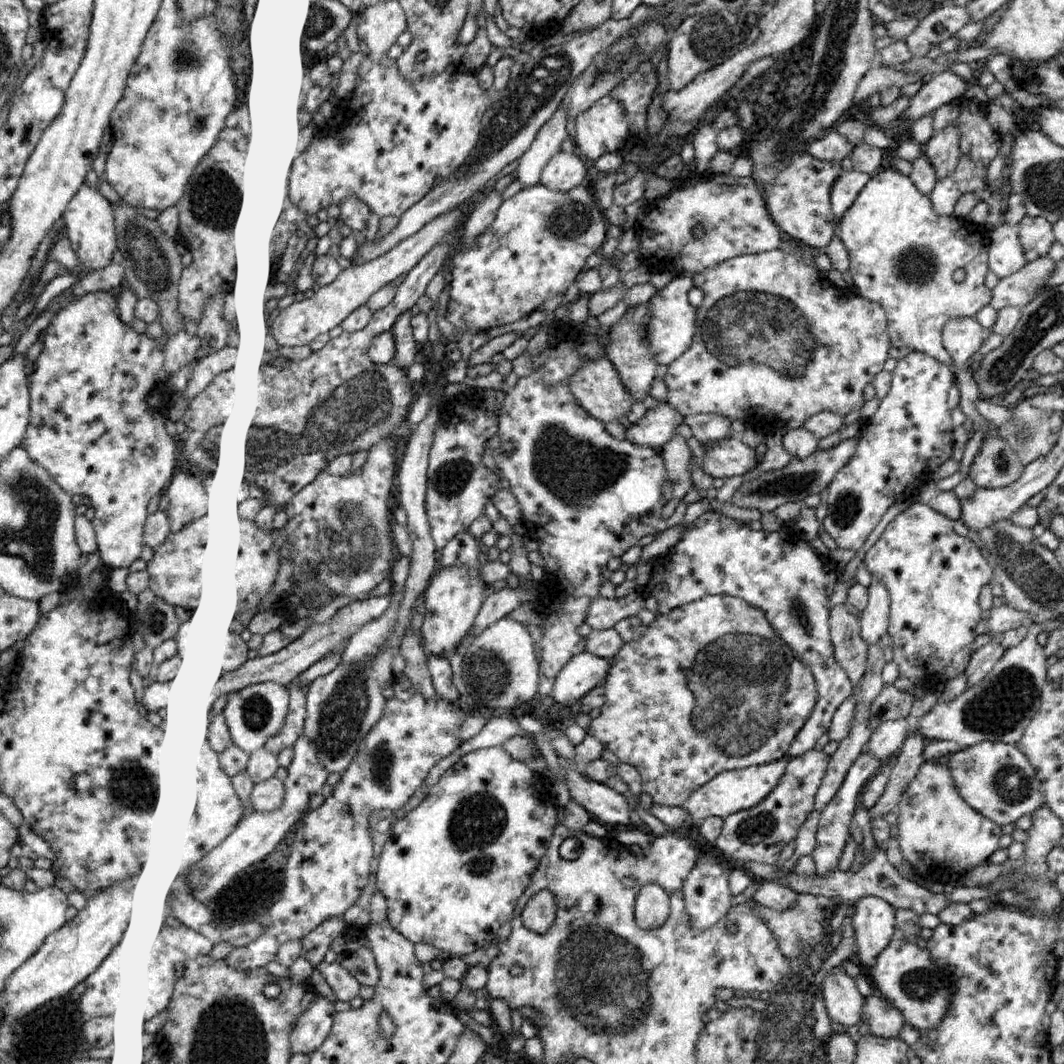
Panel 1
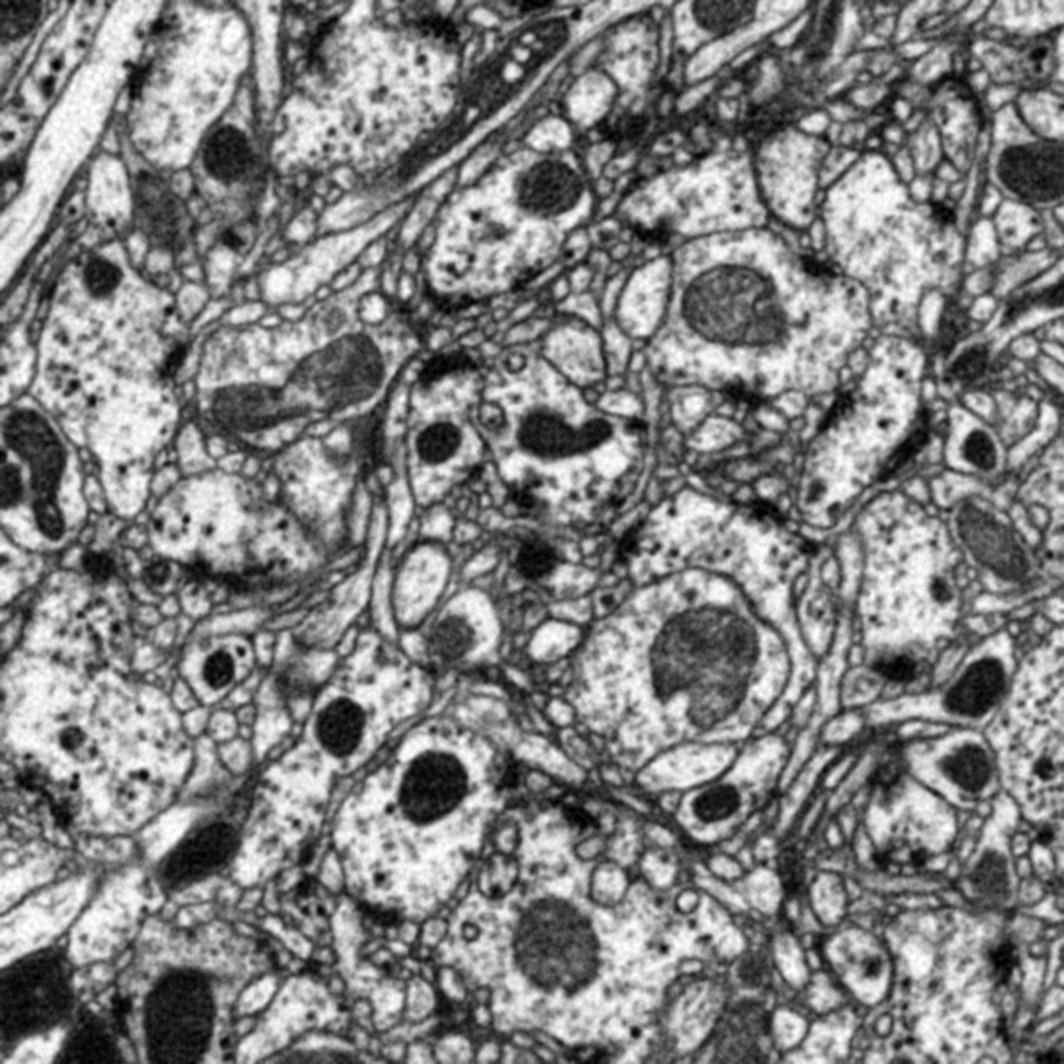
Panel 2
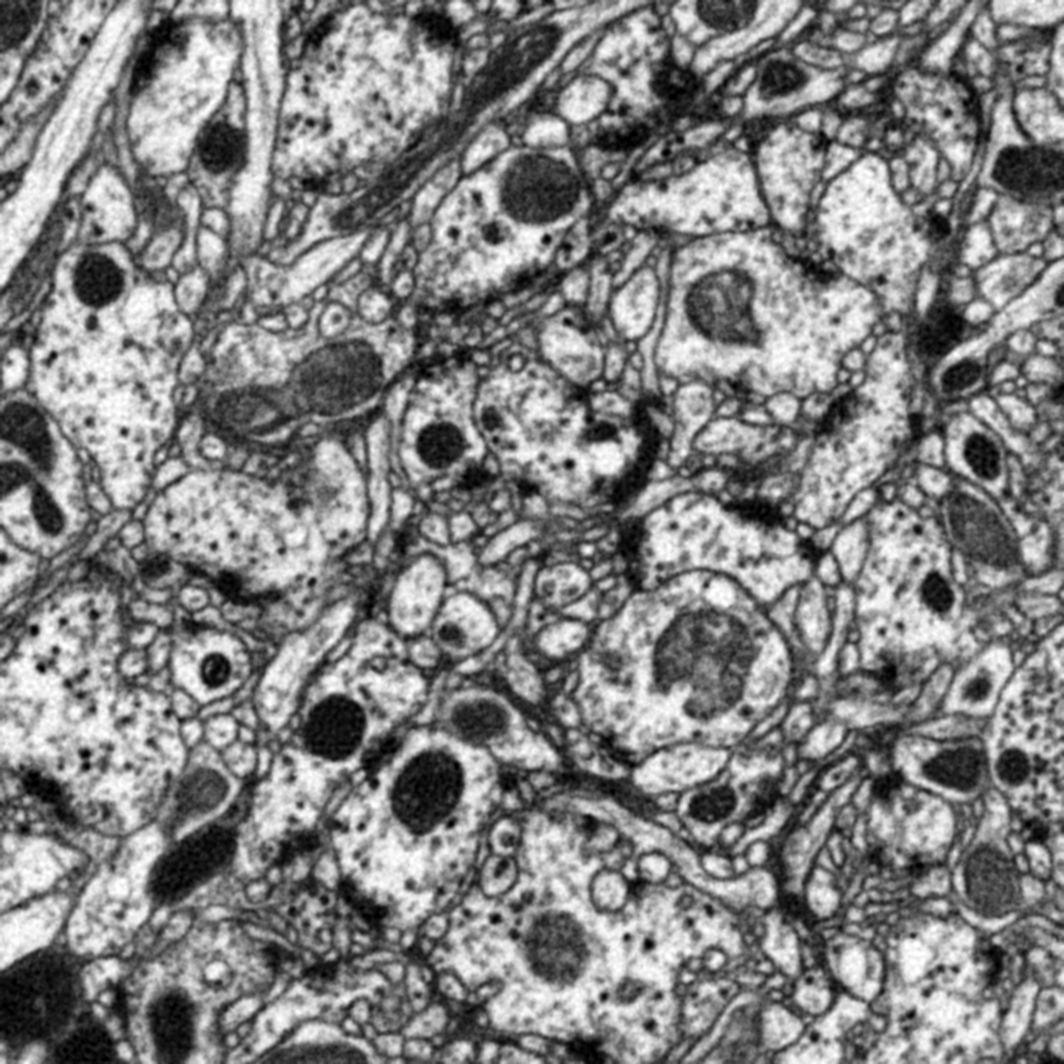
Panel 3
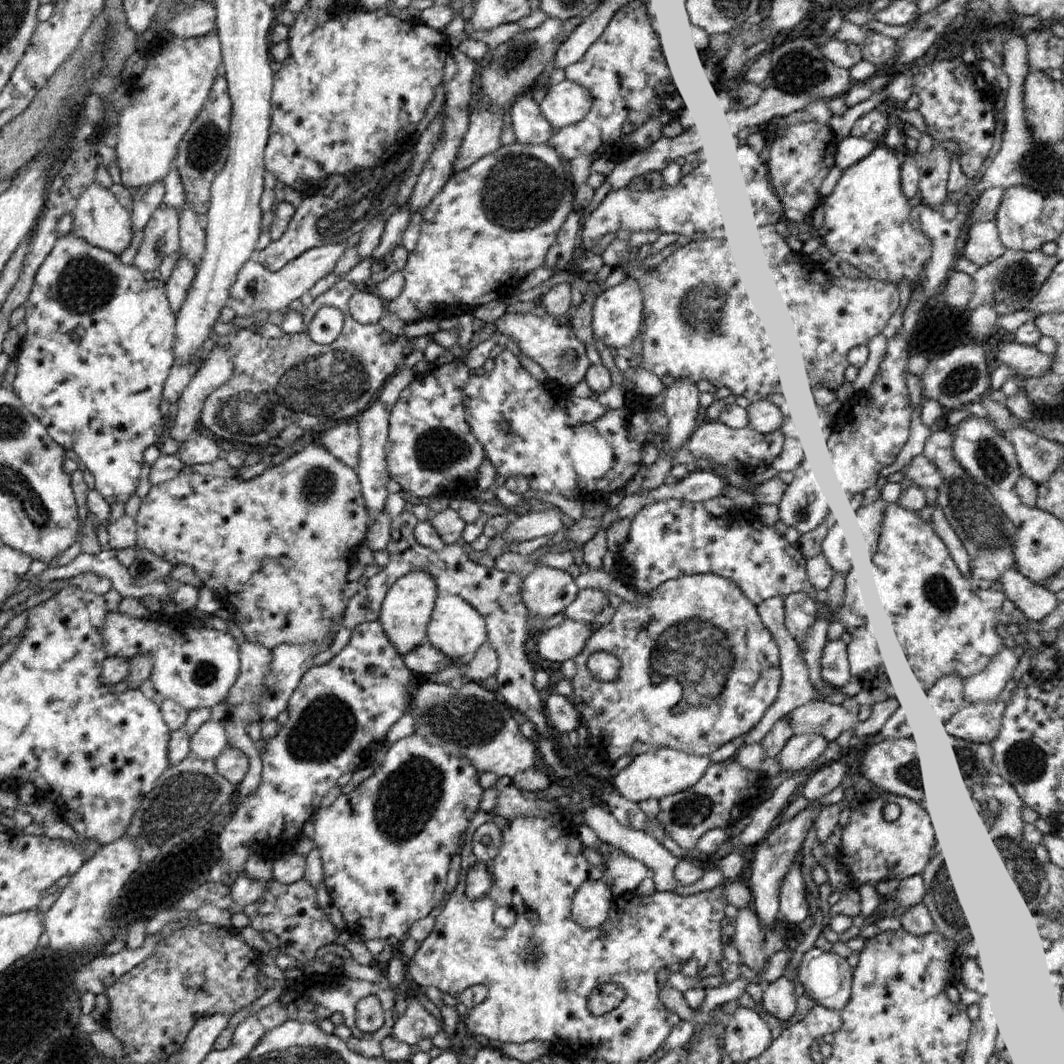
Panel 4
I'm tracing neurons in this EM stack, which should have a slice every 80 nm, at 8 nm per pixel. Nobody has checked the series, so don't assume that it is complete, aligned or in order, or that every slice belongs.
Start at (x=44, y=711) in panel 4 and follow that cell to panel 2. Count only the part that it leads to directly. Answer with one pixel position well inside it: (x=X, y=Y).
(x=64, y=708)

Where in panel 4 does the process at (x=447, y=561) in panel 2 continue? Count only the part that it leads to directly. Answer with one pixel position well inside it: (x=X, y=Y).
(x=407, y=608)

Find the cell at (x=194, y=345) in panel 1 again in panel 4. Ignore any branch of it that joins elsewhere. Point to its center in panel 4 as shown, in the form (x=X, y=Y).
(x=180, y=282)

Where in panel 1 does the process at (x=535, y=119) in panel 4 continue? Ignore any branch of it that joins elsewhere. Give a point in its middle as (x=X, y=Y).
(x=565, y=171)

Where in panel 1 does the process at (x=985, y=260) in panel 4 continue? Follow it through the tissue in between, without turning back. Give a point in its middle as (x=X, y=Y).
(x=1006, y=257)

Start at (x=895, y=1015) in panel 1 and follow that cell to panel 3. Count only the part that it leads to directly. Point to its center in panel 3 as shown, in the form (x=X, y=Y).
(x=812, y=991)

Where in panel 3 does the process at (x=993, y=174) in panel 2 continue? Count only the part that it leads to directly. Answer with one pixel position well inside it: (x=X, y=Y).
(x=1036, y=175)

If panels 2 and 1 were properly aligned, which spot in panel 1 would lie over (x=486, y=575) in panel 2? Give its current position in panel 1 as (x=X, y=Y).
(x=514, y=610)

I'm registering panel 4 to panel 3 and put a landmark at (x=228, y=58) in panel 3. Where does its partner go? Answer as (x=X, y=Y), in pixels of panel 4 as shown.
(x=218, y=62)

